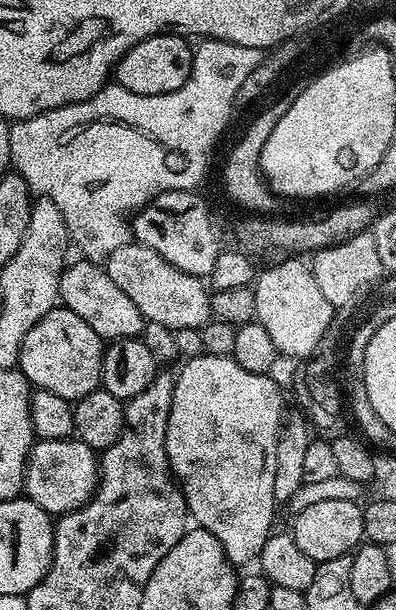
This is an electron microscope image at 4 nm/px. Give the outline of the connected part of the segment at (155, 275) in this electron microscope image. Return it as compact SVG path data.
M127 243L116 247L112 255L108 255L104 262L108 279L136 303L140 315L152 323L164 323L169 329L201 329L210 316L210 293L203 278L193 277L152 251L152 247L144 247L137 243Z

